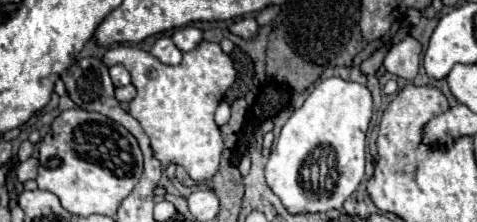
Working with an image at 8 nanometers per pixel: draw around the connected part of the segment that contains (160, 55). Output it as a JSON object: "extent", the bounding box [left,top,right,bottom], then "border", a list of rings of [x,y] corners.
{"extent":[151,38,181,66],"border":[[[159,38],[159,40],[153,44],[151,54],[153,54],[157,60],[161,60],[163,64],[175,66],[175,64],[181,62],[181,52],[179,52],[179,48],[171,42],[171,38]]]}

